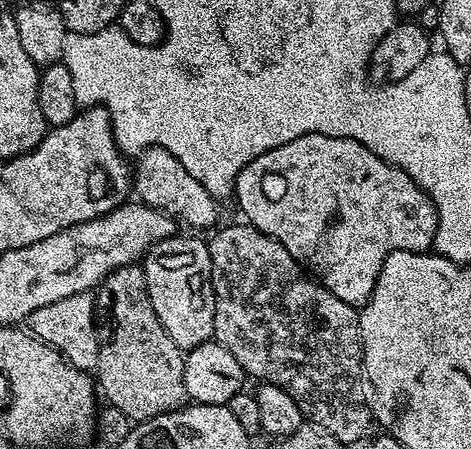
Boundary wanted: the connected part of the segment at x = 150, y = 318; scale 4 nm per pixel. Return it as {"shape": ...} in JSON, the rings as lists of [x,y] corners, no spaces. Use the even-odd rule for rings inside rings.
{"shape":[[[142,264],[126,265],[113,271],[97,287],[97,332],[99,335],[99,354],[97,367],[93,371],[98,388],[107,396],[106,404],[121,411],[132,423],[148,421],[157,415],[172,413],[188,404],[185,391],[184,350],[169,339],[169,331],[161,327],[153,303],[149,303],[149,291],[145,283]]]}

